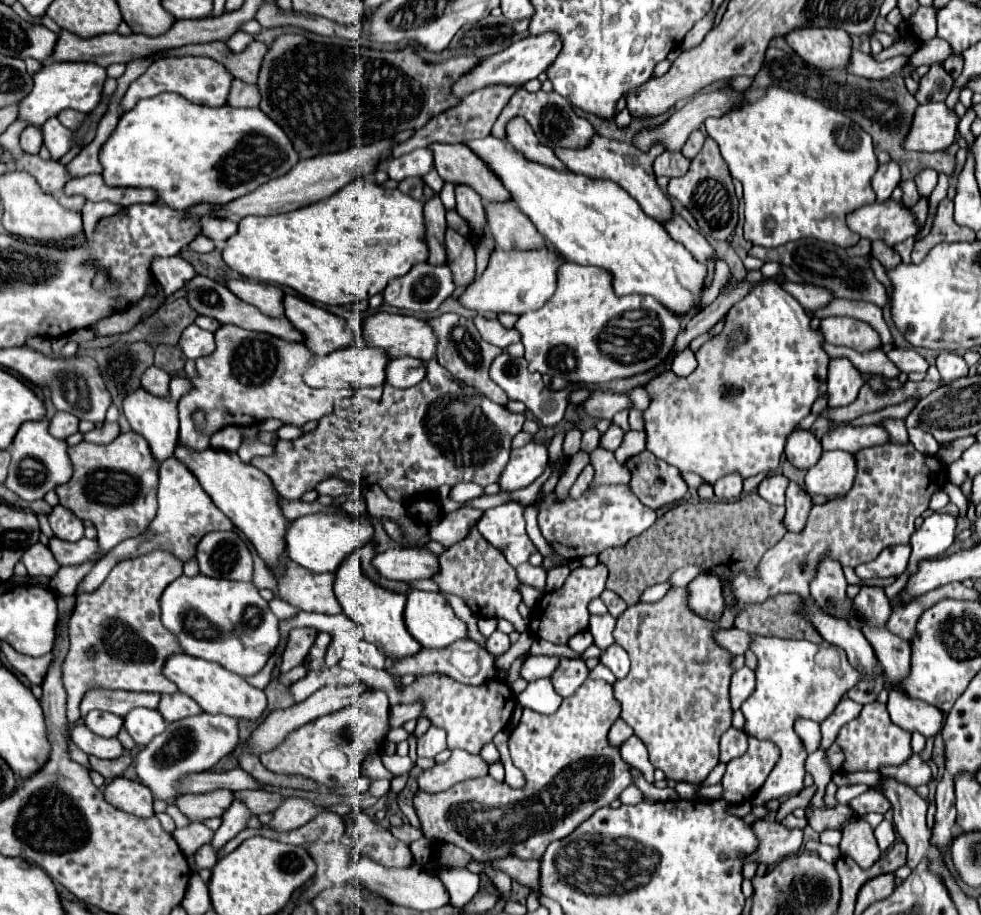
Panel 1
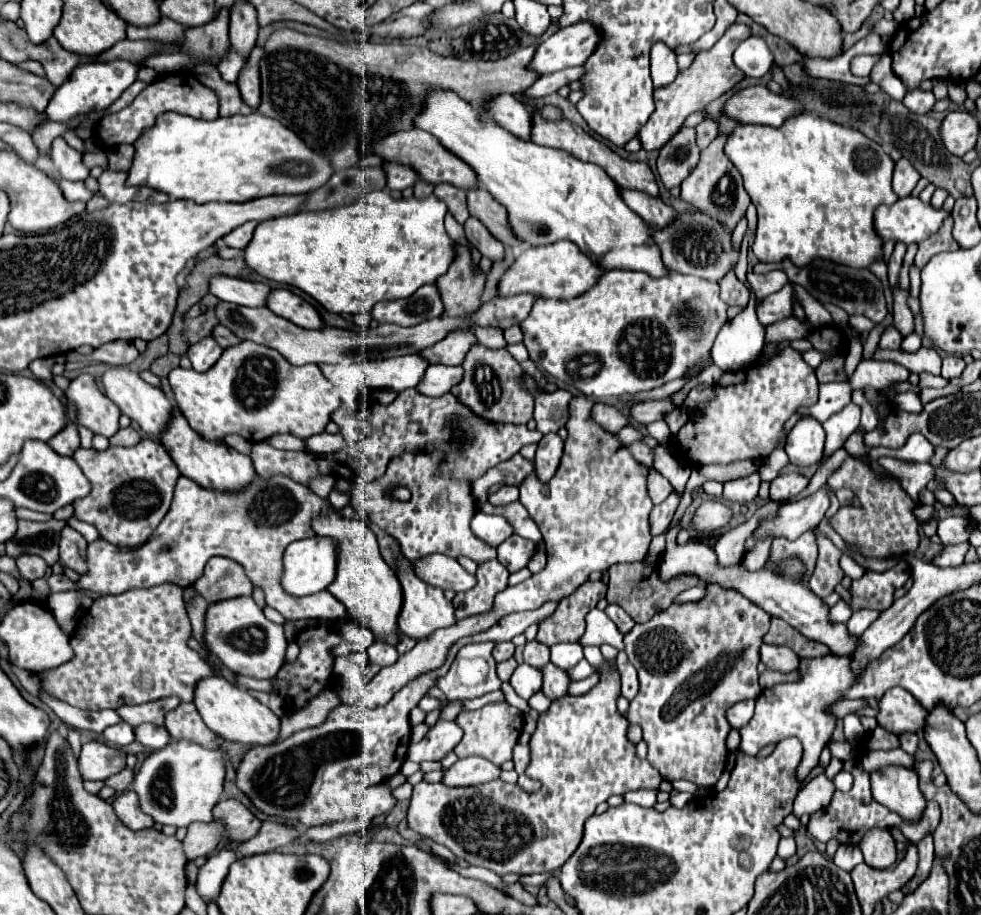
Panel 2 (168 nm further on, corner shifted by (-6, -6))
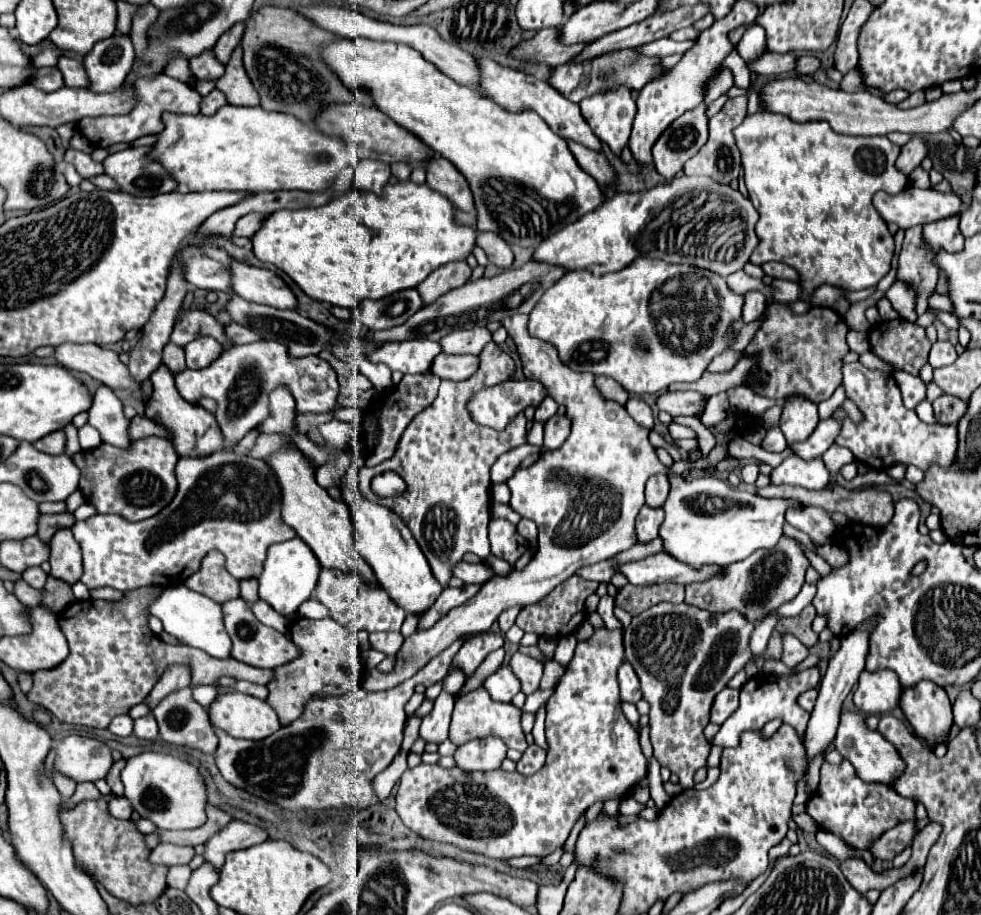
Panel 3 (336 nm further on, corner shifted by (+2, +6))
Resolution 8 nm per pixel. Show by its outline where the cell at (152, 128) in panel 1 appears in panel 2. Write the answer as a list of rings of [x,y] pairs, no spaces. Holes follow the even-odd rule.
[[[258,111],[252,115],[218,117],[214,121],[162,113],[156,119],[156,125],[144,131],[134,147],[136,155],[132,169],[128,171],[128,185],[148,185],[168,193],[172,199],[190,199],[200,205],[208,201],[244,203],[248,199],[268,195],[306,195],[322,187],[334,173],[328,159],[308,149],[308,145],[294,131],[288,131],[288,127],[284,127],[278,119],[266,117]]]

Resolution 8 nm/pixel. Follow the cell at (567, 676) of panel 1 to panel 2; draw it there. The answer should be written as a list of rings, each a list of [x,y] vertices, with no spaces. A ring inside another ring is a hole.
[[[552,663],[544,665],[540,671],[544,671],[544,683],[542,683],[542,693],[550,699],[550,701],[556,701],[560,697],[566,695],[566,689],[570,685],[570,679],[568,679],[568,673]]]

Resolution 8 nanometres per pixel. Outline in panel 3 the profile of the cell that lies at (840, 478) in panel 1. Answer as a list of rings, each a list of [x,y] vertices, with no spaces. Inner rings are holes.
[[[668,475],[670,495],[664,503],[666,519],[660,527],[664,549],[692,567],[706,563],[730,565],[746,559],[760,547],[774,547],[784,535],[784,515],[788,509],[804,509],[806,505],[796,499],[766,499],[756,493],[738,491],[716,477],[698,477],[684,481],[680,475]]]

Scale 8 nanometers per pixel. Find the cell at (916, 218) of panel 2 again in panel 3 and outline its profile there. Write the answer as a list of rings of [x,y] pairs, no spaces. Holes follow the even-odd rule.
[[[906,187],[896,195],[878,191],[874,207],[886,223],[896,223],[900,229],[932,223],[962,211],[962,201],[954,193],[940,193],[936,189]]]

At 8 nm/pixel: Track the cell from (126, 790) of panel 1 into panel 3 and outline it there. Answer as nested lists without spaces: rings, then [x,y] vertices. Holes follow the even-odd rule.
[[[124,795],[112,797],[108,809],[110,809],[110,813],[112,813],[116,819],[130,819],[130,815],[132,815],[132,803],[130,803]]]

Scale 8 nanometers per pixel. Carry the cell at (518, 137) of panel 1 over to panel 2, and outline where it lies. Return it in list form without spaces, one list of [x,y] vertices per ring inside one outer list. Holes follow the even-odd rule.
[[[496,95],[496,99],[484,101],[482,107],[500,127],[512,131],[520,139],[530,139],[532,117],[524,103],[520,103],[512,95]]]

